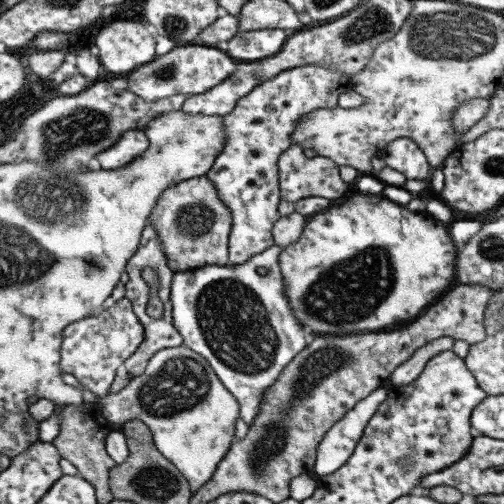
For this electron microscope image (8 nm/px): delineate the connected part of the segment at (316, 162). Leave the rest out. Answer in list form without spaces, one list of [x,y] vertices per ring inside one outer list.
[[[291,143],[280,155],[277,161],[278,189],[280,198],[295,204],[307,197],[321,197],[332,203],[345,198],[347,184],[339,177],[338,166],[331,159],[310,155],[297,143]]]

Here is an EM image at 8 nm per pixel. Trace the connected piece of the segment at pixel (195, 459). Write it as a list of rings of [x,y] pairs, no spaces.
[[[183,344],[154,352],[141,374],[131,377],[118,392],[107,393],[104,397],[100,397],[97,406],[111,425],[117,425],[117,422],[124,418],[135,418],[148,426],[152,432],[152,441],[156,446],[157,455],[163,456],[175,466],[188,482],[191,495],[195,495],[195,491],[211,479],[217,464],[235,440],[233,424],[239,416],[238,402],[220,383],[207,360]]]

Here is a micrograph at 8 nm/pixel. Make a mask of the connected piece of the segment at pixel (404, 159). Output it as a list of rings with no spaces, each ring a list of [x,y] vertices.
[[[410,138],[393,139],[380,154],[389,168],[403,173],[409,180],[427,180],[431,167],[423,151]]]

